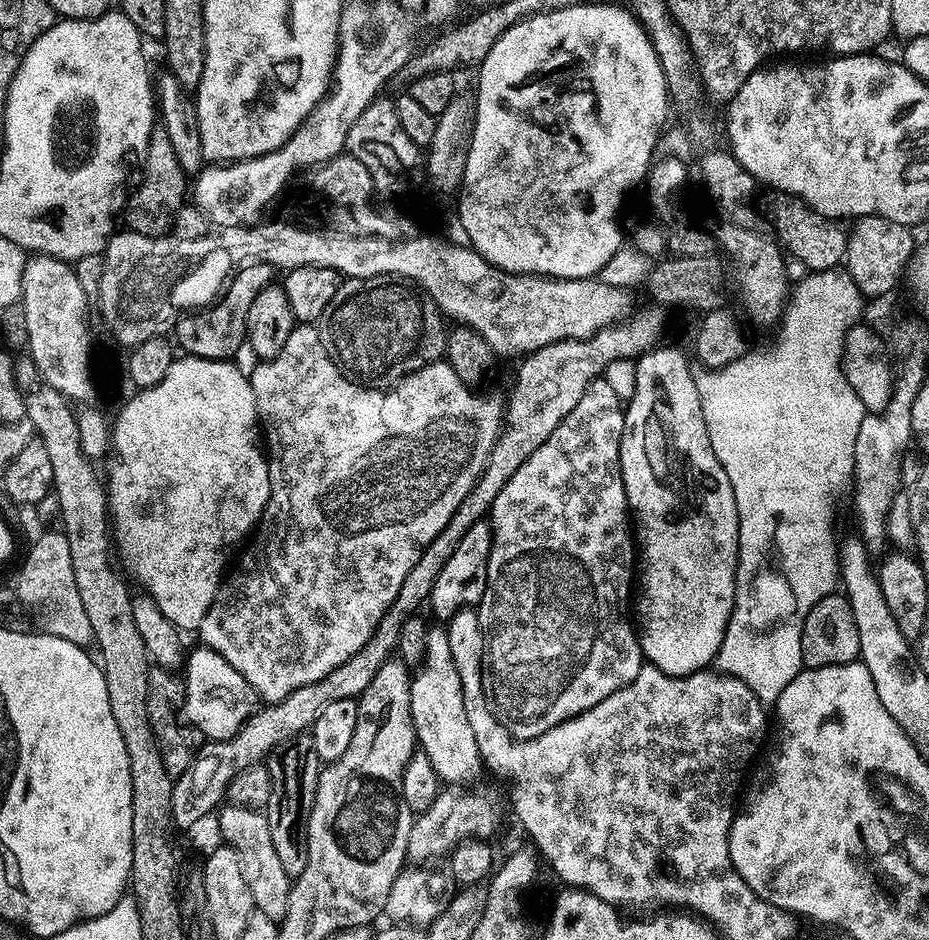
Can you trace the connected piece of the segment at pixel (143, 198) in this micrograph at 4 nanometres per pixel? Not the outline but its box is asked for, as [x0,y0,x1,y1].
[123,126,190,236]

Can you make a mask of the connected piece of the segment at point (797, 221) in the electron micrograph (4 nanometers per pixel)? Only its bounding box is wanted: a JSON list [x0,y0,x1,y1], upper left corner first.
[764,190,847,271]

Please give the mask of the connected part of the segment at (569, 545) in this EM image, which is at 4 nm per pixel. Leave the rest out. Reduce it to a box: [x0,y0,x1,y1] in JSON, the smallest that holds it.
[478,378,642,740]

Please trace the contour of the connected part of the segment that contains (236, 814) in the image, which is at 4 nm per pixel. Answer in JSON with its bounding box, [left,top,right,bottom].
[218,804,292,920]

